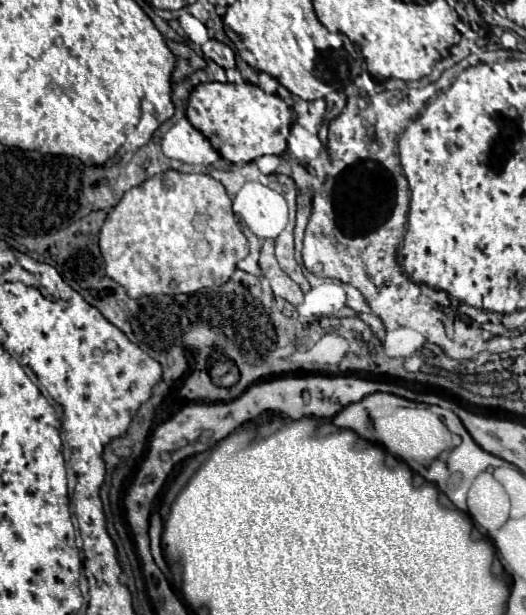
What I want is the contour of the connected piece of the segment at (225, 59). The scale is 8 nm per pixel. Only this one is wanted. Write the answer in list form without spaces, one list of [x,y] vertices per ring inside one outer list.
[[[207,40],[207,44],[203,44],[203,54],[221,68],[235,70],[235,54],[227,44],[221,44],[217,40]]]

